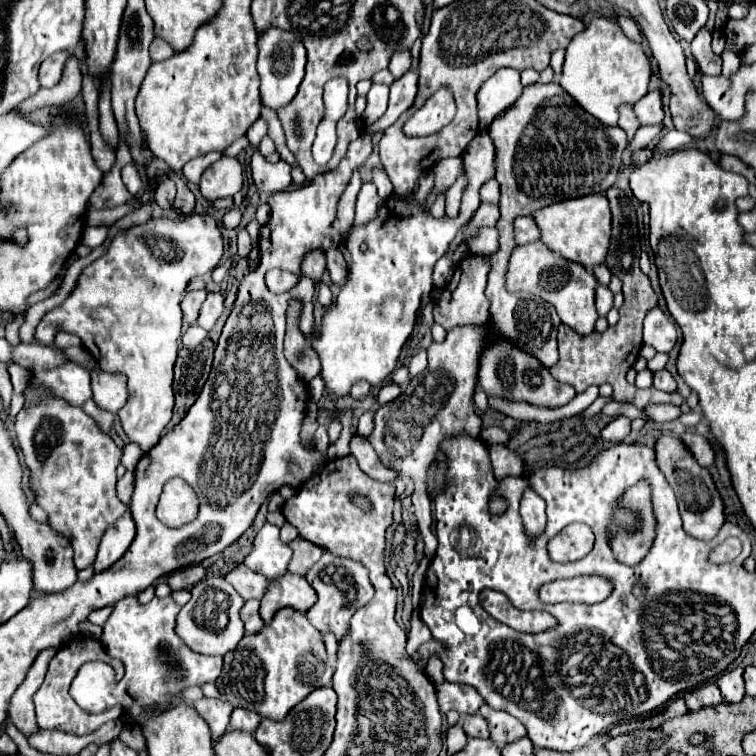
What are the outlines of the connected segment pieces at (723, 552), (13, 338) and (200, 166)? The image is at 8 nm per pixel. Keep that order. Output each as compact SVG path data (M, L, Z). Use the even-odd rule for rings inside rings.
M730 537L730 539L726 539L720 547L716 547L716 549L710 553L710 561L714 561L714 563L732 561L738 553L740 553L740 539Z
M25 313L16 315L13 321L8 323L5 327L5 337L12 347L14 347L14 345L18 345L18 343L21 342L18 337L19 329L24 322L25 315Z
M208 153L208 155L202 155L202 157L196 157L192 161L188 161L184 167L182 167L182 175L188 183L192 185L198 185L200 183L200 177L202 177L202 171L206 171L208 165L212 165L218 157L222 157L222 153Z

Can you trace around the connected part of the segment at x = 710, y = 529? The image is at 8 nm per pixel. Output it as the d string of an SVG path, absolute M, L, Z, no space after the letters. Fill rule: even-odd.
M662 435L656 441L654 451L656 451L658 467L662 469L666 481L670 483L670 487L674 489L674 493L678 497L680 515L682 515L682 521L684 521L684 531L690 537L696 537L696 539L702 539L702 541L714 539L714 535L720 531L720 527L724 523L724 507L722 507L722 499L720 499L718 491L714 489L710 473L696 463L692 453L682 445L682 441L678 437Z

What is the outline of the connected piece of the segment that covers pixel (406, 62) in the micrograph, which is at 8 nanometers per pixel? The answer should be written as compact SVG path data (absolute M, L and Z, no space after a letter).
M410 51L394 53L392 59L390 59L390 67L388 69L394 75L394 79L400 79L410 69Z

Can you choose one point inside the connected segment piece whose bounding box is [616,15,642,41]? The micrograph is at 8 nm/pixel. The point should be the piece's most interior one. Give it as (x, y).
(628, 26)

